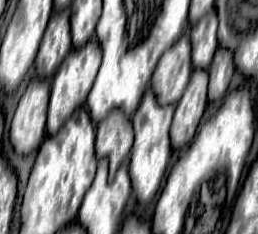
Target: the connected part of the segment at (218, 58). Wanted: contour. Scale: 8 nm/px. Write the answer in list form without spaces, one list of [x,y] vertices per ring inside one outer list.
[[[217,49],[209,65],[209,101],[221,99],[225,95],[233,69],[235,65],[231,57],[231,49]]]

